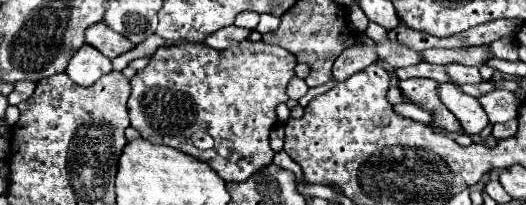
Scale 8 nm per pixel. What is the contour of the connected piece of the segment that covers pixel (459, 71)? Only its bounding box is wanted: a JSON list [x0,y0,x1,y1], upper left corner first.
[446,63,480,85]

